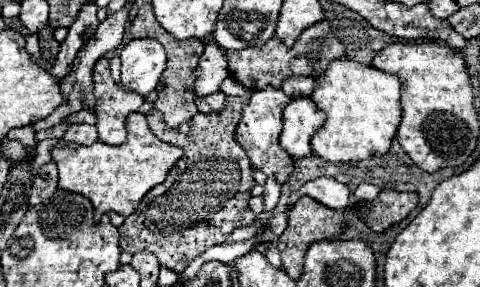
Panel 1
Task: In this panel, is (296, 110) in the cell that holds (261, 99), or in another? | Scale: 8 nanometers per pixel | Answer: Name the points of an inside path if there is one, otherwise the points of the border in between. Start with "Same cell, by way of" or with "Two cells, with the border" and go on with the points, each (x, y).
Two cells, with the border (291, 99), (290, 104), (288, 104), (288, 106), (284, 108), (283, 130), (280, 134), (279, 143), (280, 146), (295, 161)

